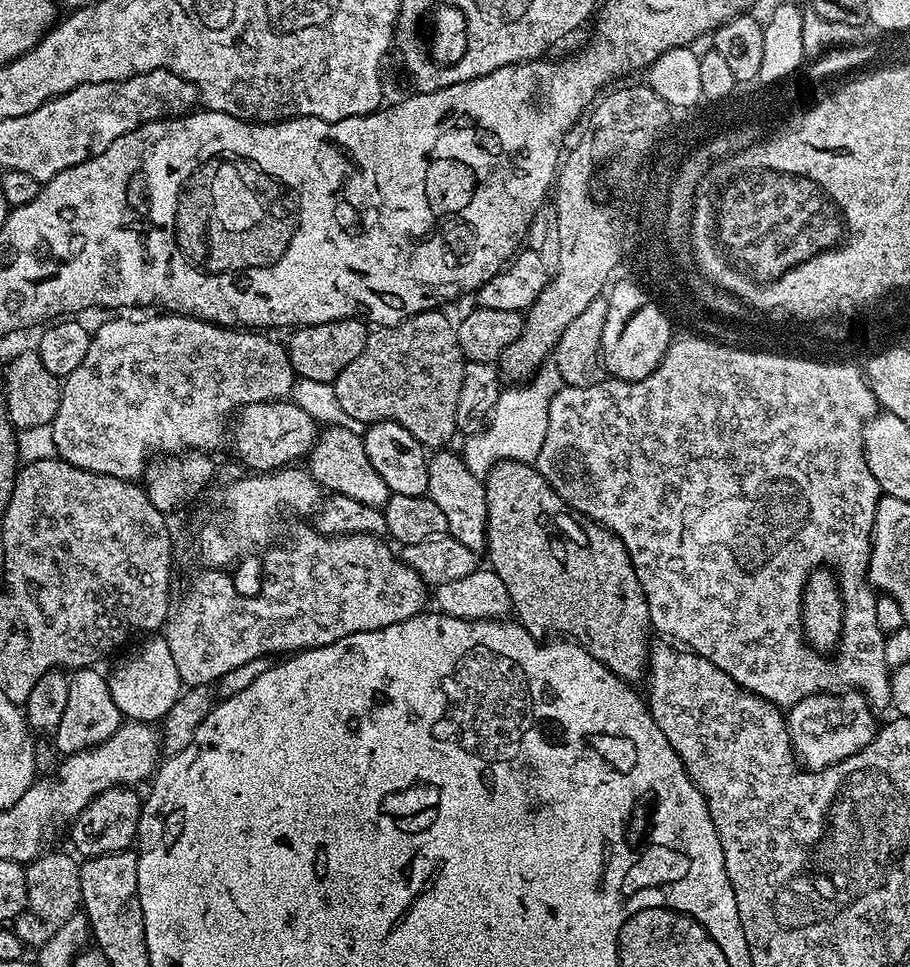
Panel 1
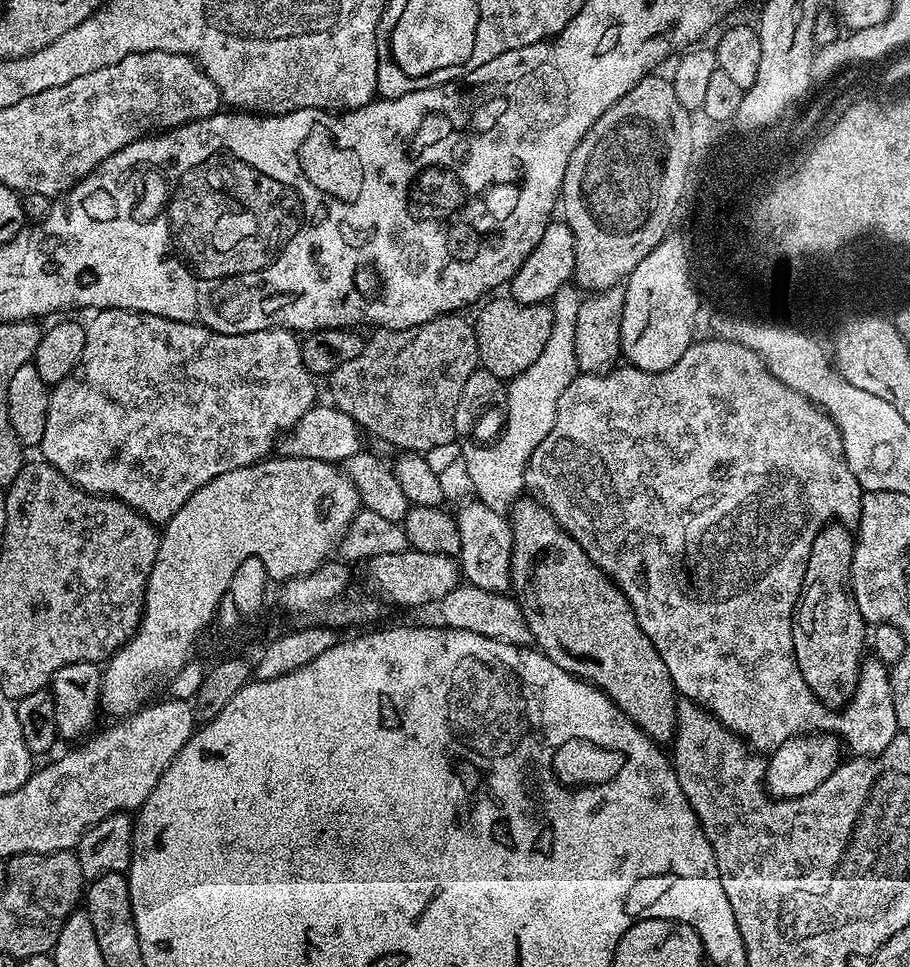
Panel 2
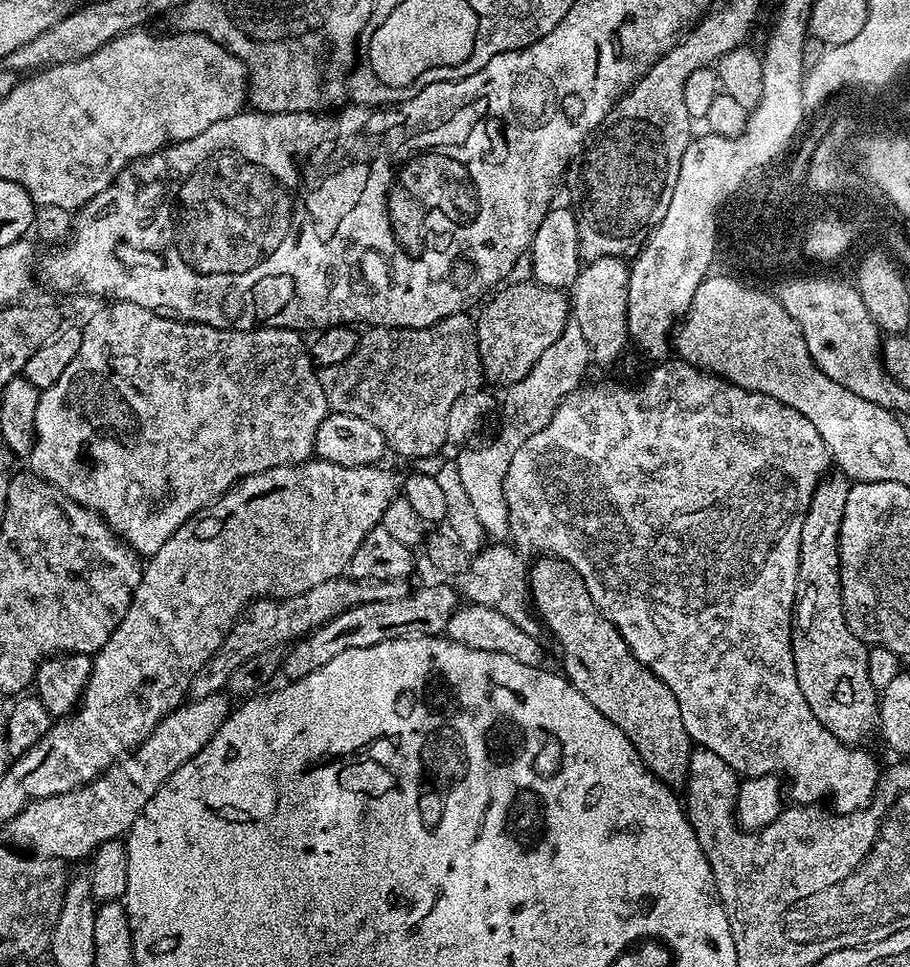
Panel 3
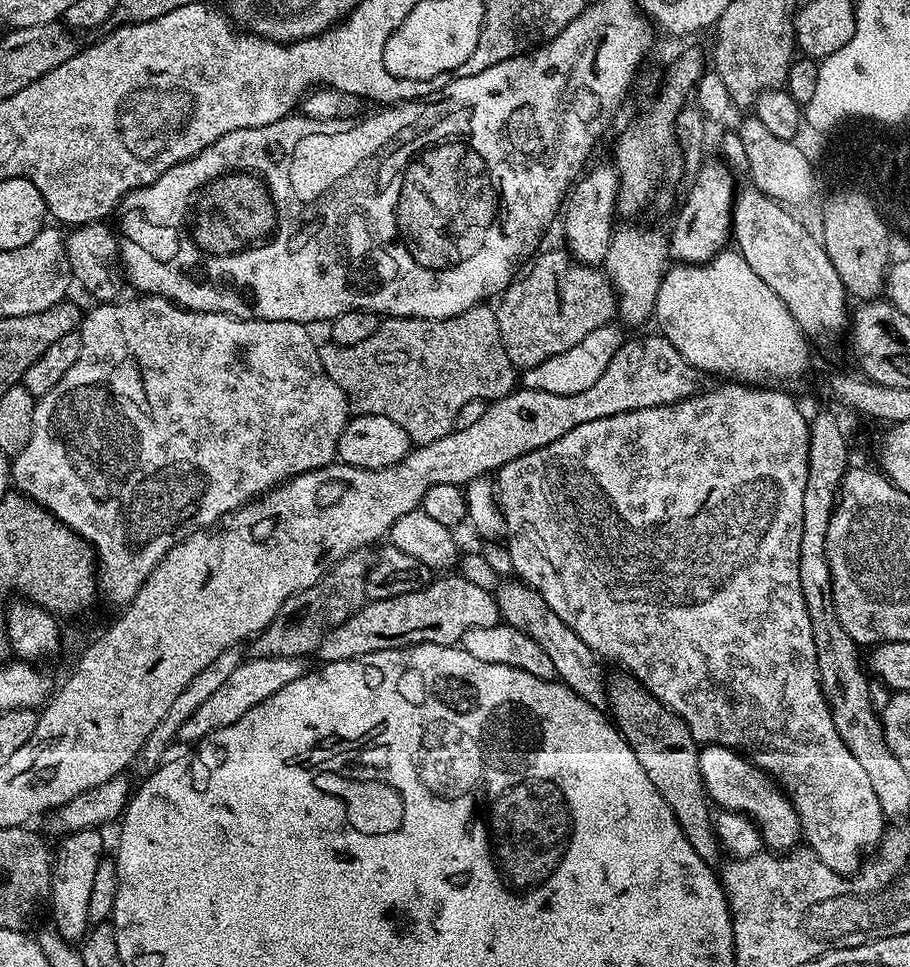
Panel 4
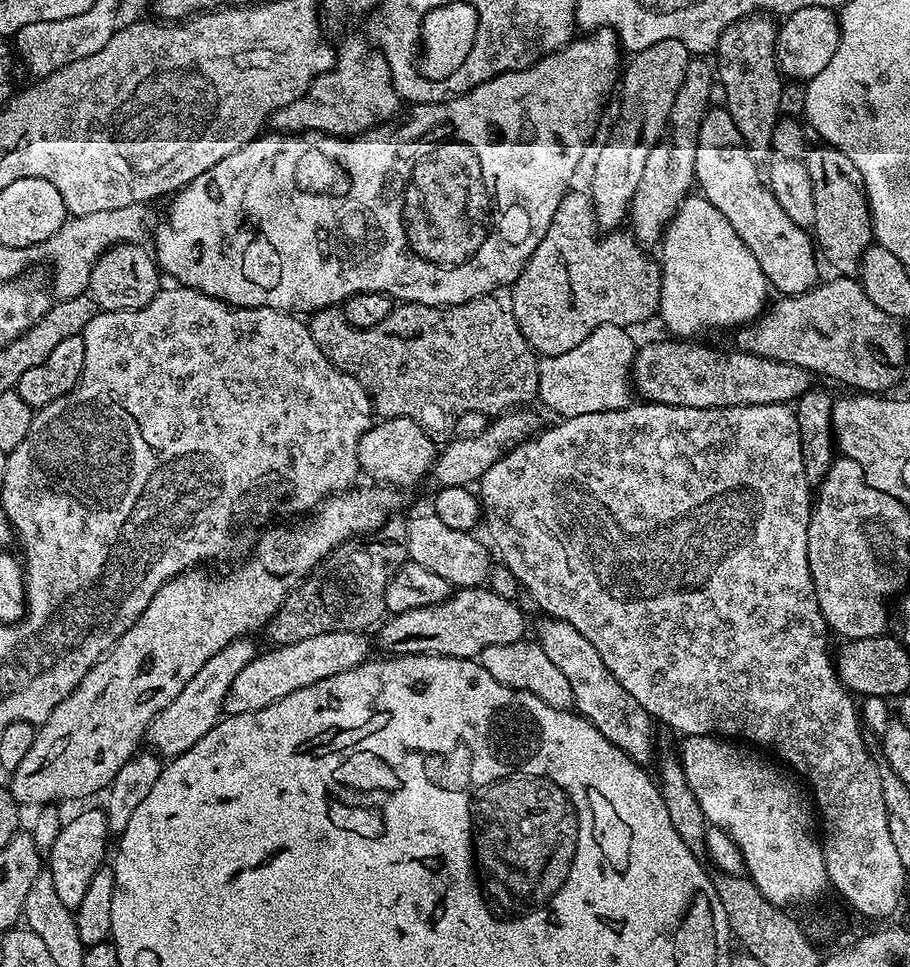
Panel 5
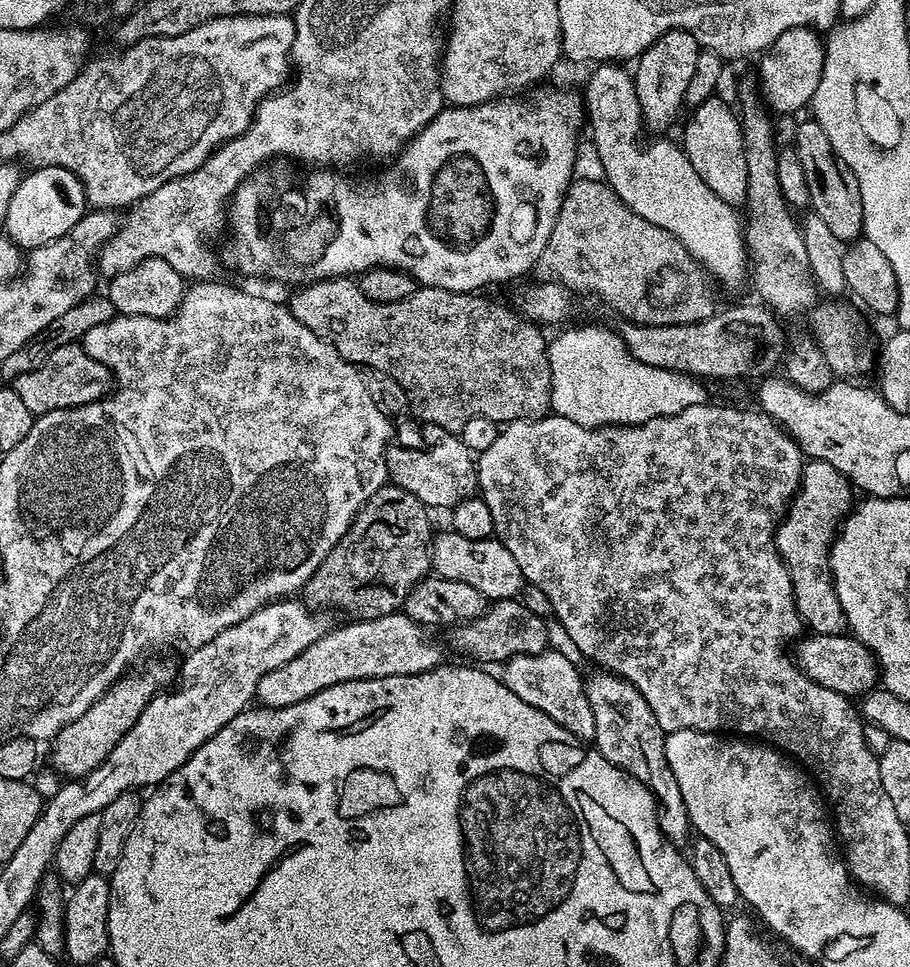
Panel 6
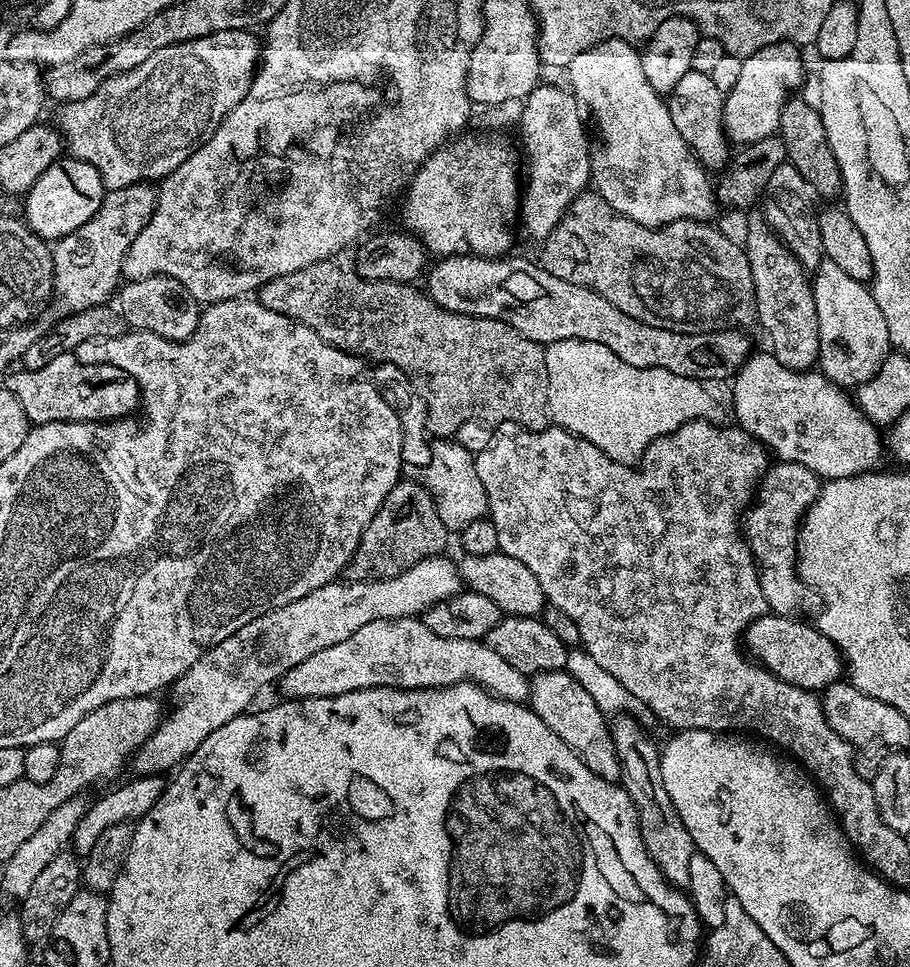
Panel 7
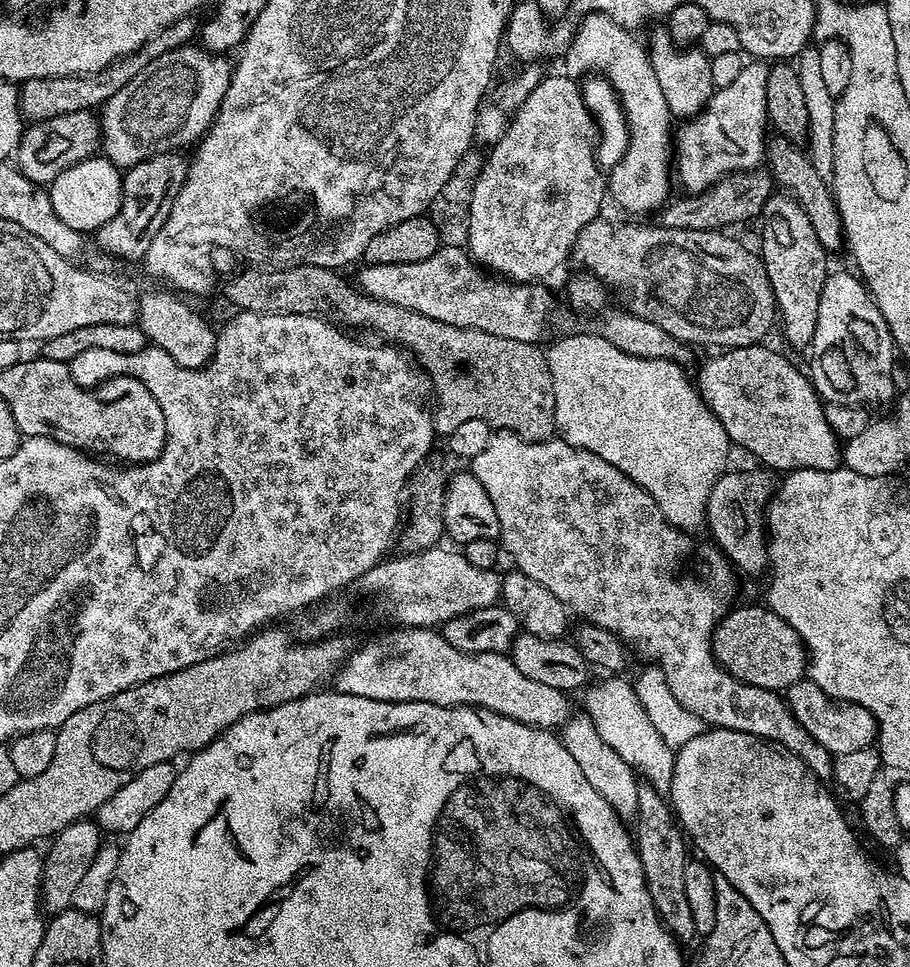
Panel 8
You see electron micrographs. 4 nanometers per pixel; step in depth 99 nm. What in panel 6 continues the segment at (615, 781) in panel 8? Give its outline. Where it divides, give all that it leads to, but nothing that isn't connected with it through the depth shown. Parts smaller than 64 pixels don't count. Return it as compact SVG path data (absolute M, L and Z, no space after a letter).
M551 650L538 654L518 654L503 661L503 668L504 684L514 690L514 694L518 694L522 702L530 702L534 710L542 710L542 714L554 718L554 722L558 722L562 730L570 730L570 734L577 736L581 742L595 741L594 713L590 711L590 702L586 698L585 679L580 676L581 669L570 662L570 658Z

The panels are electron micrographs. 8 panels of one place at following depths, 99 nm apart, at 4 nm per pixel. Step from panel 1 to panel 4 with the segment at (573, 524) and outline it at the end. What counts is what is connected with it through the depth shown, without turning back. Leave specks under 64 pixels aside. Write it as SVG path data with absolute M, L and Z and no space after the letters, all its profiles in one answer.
M627 674L611 677L606 688L606 704L614 723L634 750L634 758L646 770L646 778L654 782L654 790L662 794L662 802L670 806L686 842L694 846L694 854L702 862L716 866L721 863L722 850L714 831L714 808L704 789L700 773L700 748L690 734L684 719L672 712L654 694L650 694L634 677Z

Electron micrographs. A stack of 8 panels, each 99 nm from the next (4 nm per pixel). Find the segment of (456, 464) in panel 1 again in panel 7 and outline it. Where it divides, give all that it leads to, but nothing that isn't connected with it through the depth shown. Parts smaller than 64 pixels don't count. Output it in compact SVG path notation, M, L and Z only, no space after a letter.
M613 715L610 727L614 738L614 750L620 763L622 787L628 791L636 807L646 854L650 854L650 858L658 866L667 883L674 888L687 889L690 882L690 858L694 849L690 830L686 830L682 818L678 818L678 810L674 810L674 802L670 802L670 794L666 794L666 782L662 782L661 749L658 744L656 748L651 734L644 732L645 725L634 716Z

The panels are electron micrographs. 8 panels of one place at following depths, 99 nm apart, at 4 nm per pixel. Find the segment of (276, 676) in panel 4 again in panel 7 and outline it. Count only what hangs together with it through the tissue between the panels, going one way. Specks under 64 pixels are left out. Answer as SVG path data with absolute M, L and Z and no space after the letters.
M411 616L366 622L366 626L350 634L350 638L334 642L334 646L326 646L326 650L318 650L318 654L310 654L310 658L298 662L298 666L286 670L286 674L278 681L281 697L290 700L330 698L363 688L445 688L455 684L478 684L493 696L500 696L504 700L524 702L530 696L529 677L514 670L514 666L510 666L510 662L504 661L499 654L494 654L484 640L442 638L442 634L434 634L434 630L430 630L423 619Z

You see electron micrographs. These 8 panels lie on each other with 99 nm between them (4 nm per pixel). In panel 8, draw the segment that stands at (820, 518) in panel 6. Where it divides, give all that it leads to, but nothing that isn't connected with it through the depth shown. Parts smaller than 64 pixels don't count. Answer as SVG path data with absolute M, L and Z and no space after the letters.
M725 471L710 490L708 505L704 511L707 531L712 531L715 547L719 548L734 565L737 573L748 576L765 575L768 566L768 537L766 513L774 495L773 473Z

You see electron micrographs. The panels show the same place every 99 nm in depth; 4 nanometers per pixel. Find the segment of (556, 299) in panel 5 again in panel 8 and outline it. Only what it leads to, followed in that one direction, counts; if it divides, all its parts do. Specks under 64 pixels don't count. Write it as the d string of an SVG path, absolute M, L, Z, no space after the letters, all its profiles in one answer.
M597 218L592 220L578 234L578 238L572 246L571 263L576 263L577 269L583 270L587 275L596 277L601 284L614 290L624 299L623 307L627 311L633 312L638 318L646 318L646 322L654 322L654 326L662 326L666 334L670 334L675 340L681 340L682 343L689 346L696 344L709 344L712 350L727 350L730 348L749 348L752 344L759 344L765 338L764 335L775 325L778 320L776 311L776 299L774 290L770 286L770 278L766 274L764 261L760 259L759 251L747 248L740 240L735 240L724 230L674 230L673 228L662 228L655 223L652 224L615 224L612 220Z

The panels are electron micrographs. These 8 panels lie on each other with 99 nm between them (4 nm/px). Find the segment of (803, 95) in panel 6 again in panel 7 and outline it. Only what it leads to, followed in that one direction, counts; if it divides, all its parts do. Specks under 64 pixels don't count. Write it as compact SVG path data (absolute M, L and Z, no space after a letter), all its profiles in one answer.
M790 40L766 46L743 57L738 82L724 98L724 126L733 145L749 146L780 131L780 115L790 94L806 79L801 49Z

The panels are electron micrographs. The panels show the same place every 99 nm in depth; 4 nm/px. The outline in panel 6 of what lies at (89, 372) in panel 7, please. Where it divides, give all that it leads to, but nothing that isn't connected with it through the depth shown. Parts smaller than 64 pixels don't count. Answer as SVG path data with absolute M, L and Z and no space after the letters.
M83 343L58 346L38 370L30 370L30 374L22 374L14 382L18 398L32 412L33 417L41 416L54 410L66 410L77 408L83 404L89 404L95 400L102 400L109 395L114 388L114 377L110 369L102 366L90 354L86 354Z

